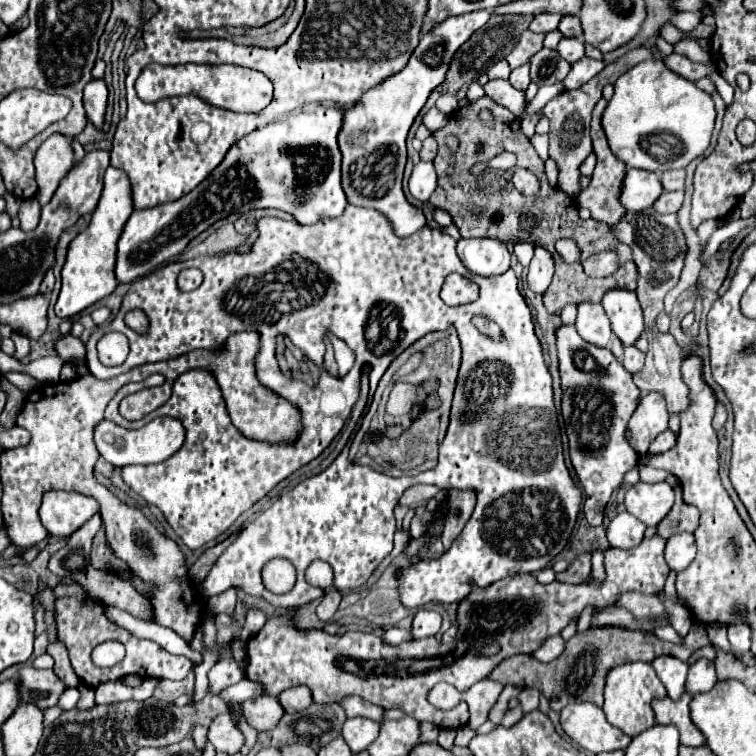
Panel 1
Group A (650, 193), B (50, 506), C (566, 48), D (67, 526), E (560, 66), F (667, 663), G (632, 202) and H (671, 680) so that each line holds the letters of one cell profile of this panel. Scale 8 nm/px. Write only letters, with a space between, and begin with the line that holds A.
A G
B D
C
E
F H

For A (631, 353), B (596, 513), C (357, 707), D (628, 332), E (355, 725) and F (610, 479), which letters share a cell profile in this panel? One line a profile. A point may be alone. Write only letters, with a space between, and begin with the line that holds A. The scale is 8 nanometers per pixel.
A
B F
C
D
E

